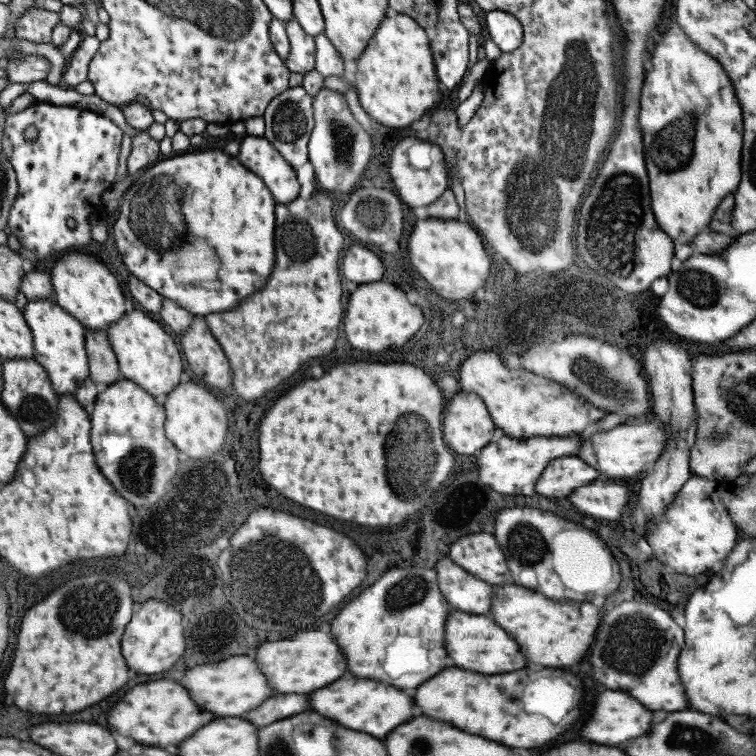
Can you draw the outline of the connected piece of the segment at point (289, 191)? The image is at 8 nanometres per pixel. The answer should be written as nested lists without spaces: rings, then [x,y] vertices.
[[[245,135],[237,158],[245,168],[263,180],[263,184],[271,190],[275,203],[288,203],[298,195],[296,172],[265,137]]]

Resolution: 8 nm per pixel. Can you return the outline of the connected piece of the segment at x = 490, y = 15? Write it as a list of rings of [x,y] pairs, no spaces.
[[[500,10],[486,11],[484,20],[489,38],[502,53],[514,51],[521,44],[522,26],[512,14]]]

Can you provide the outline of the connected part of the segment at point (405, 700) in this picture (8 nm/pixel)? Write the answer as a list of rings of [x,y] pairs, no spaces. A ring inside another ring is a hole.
[[[339,678],[325,688],[311,692],[309,708],[321,716],[329,716],[333,722],[341,722],[341,726],[365,732],[375,738],[383,738],[391,728],[403,724],[403,720],[411,718],[411,698],[405,696],[401,690],[373,682],[373,680],[359,680],[359,678]]]

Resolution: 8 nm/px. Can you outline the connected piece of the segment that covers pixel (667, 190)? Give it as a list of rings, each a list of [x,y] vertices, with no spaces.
[[[677,24],[657,36],[651,54],[651,70],[645,71],[639,98],[639,128],[643,132],[643,158],[649,176],[651,210],[659,228],[672,242],[689,244],[708,227],[712,212],[723,196],[739,184],[739,156],[742,147],[741,107],[730,78],[722,66],[695,46]]]

